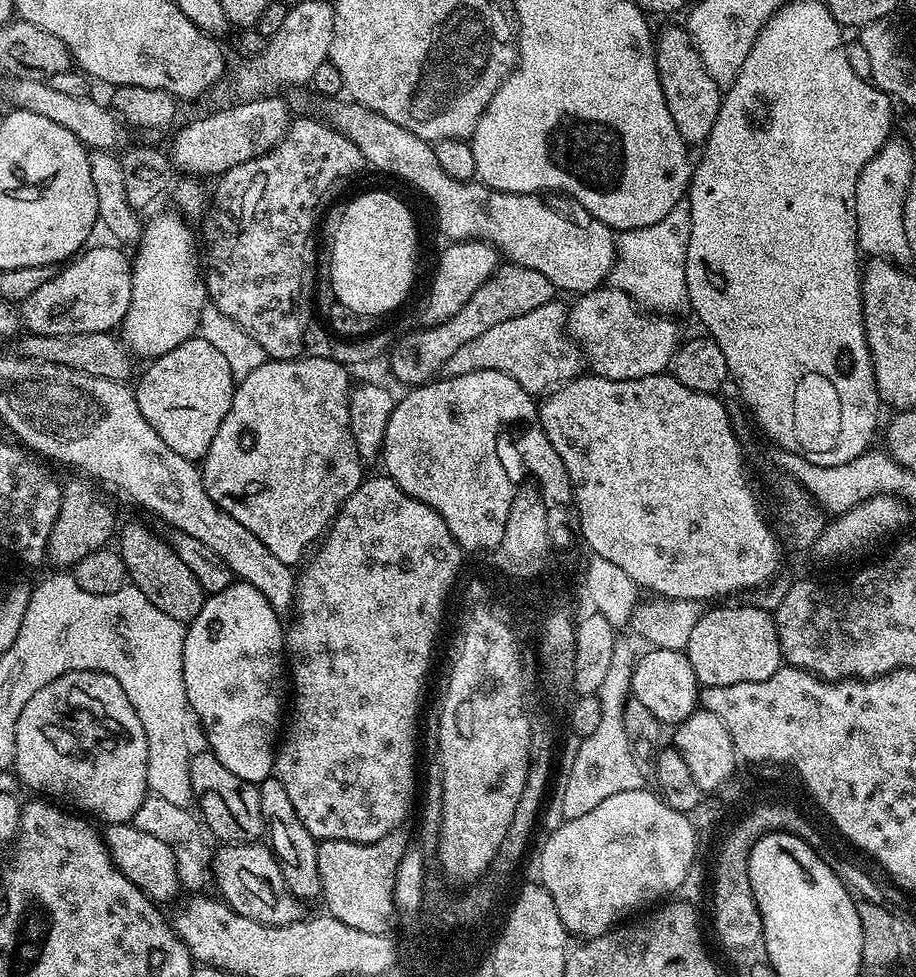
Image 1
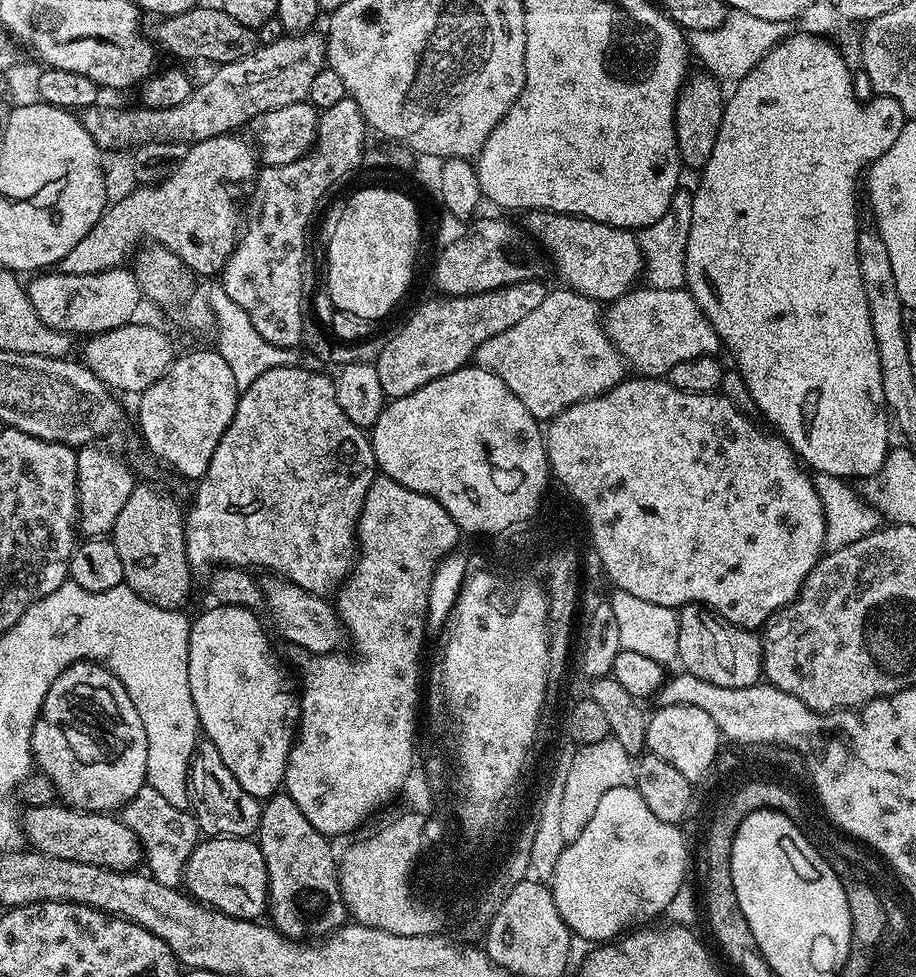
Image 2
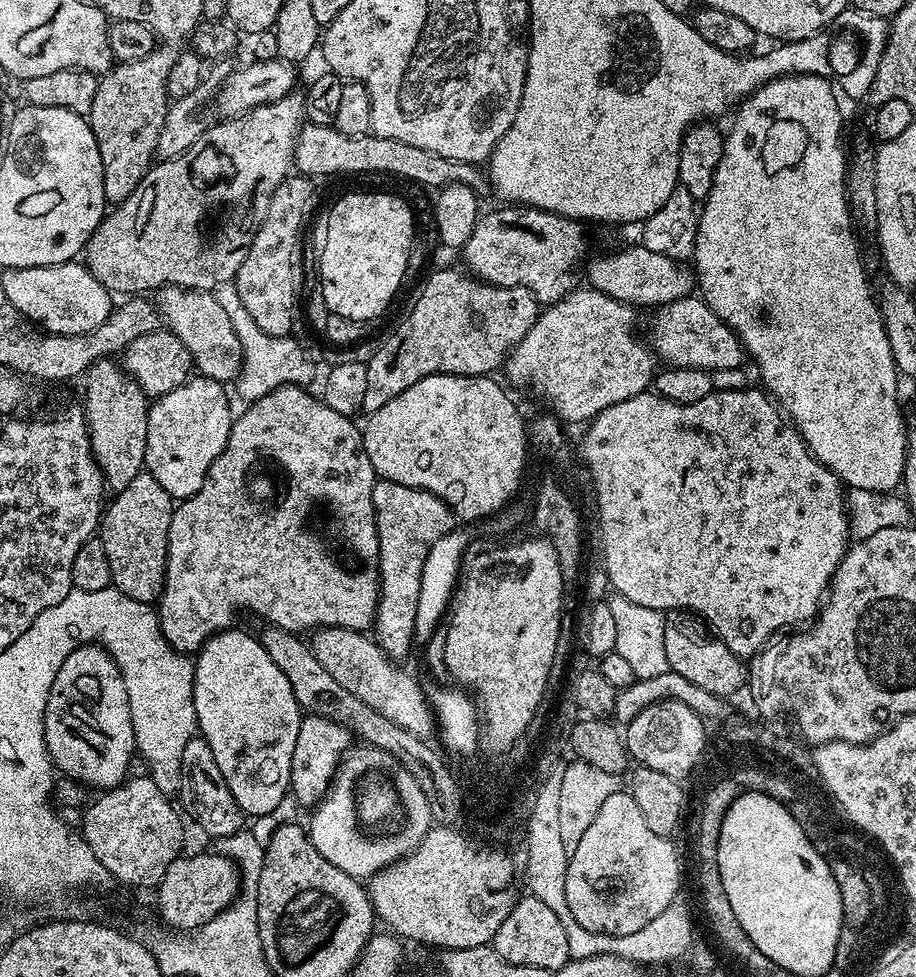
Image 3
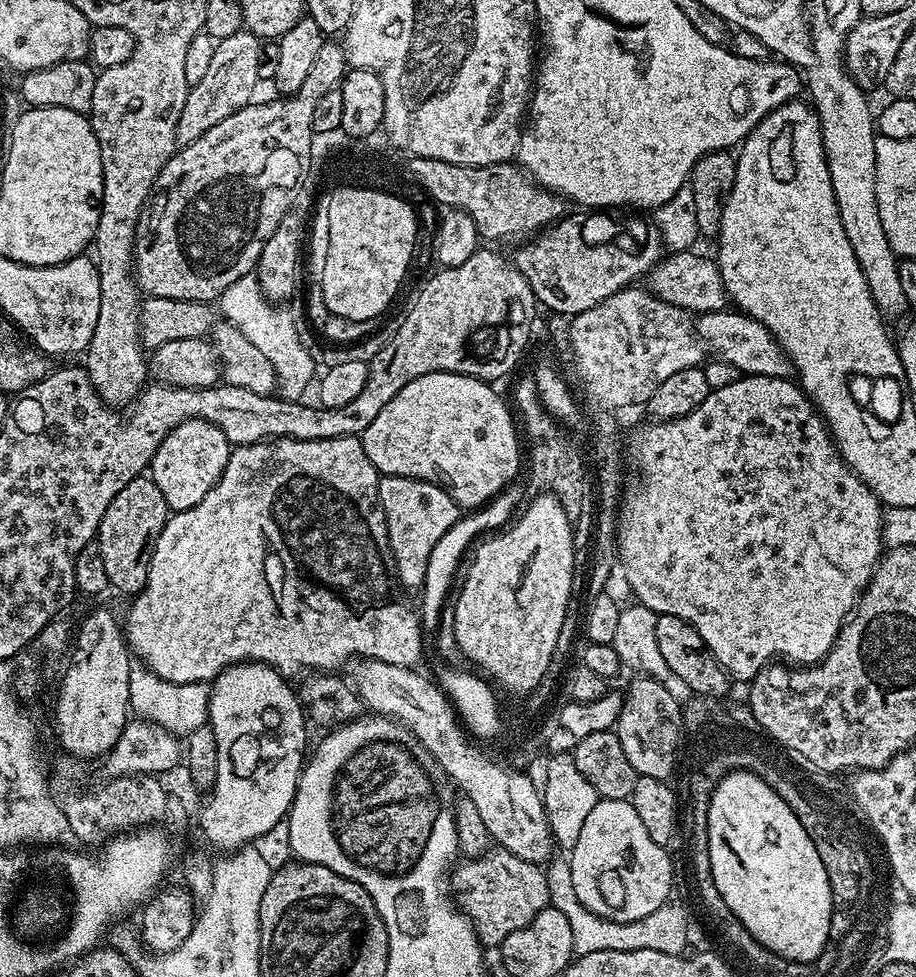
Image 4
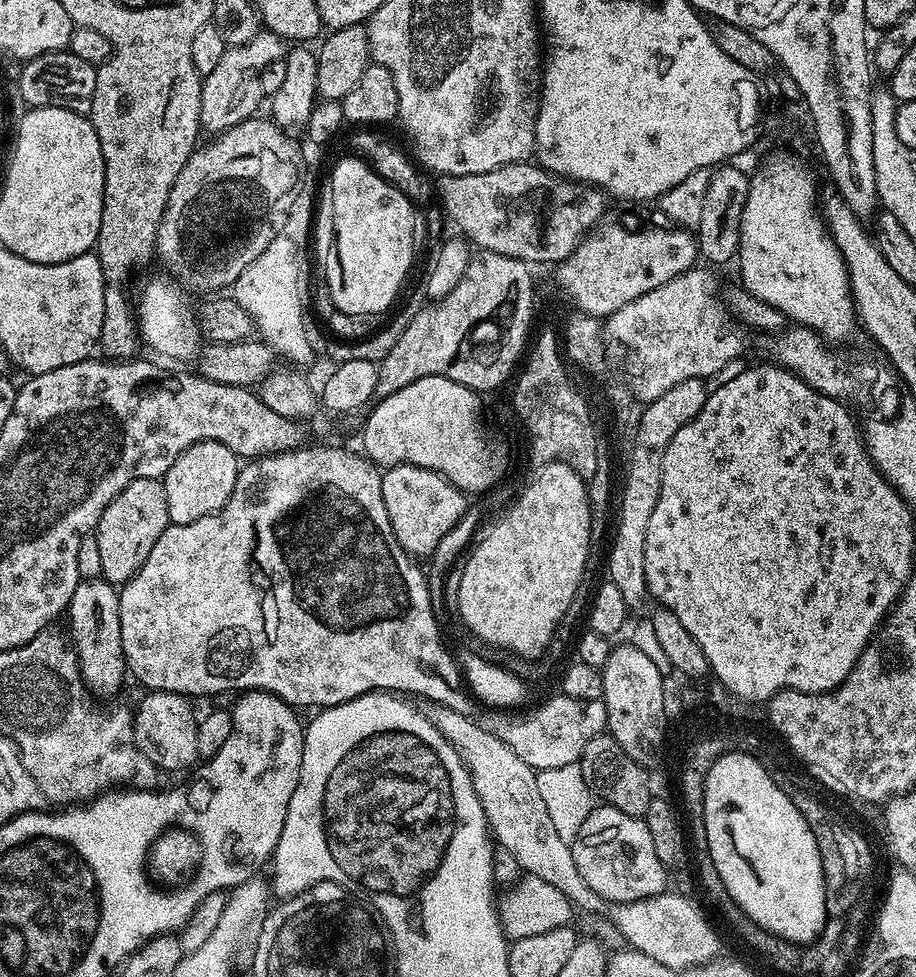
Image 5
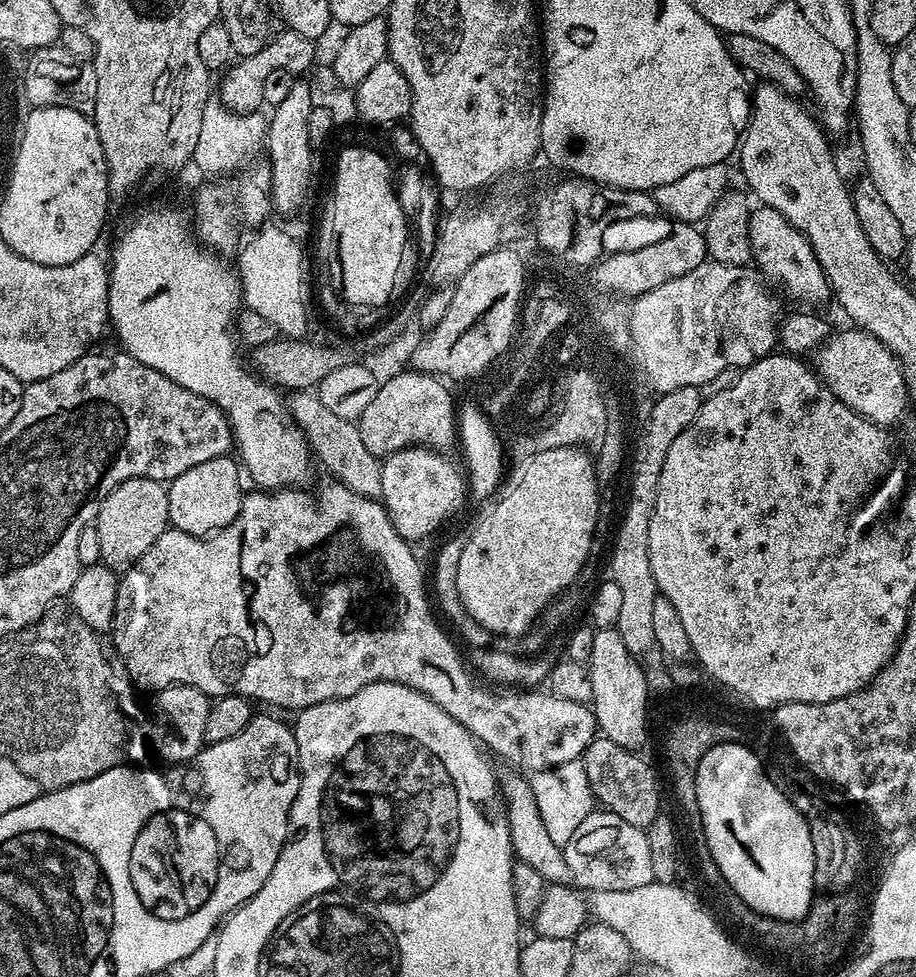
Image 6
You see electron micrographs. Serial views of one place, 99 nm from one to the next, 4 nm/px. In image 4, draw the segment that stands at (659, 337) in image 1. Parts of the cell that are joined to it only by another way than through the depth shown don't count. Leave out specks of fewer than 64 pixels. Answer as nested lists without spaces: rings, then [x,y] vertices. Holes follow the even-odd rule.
[[[723,310],[717,312],[705,312],[695,321],[694,331],[705,345],[710,346],[710,352],[717,356],[724,364],[729,364],[732,368],[737,368],[737,373],[745,376],[783,376],[785,378],[793,375],[794,369],[790,358],[782,350],[775,336],[766,326],[749,316],[745,316],[739,310]]]

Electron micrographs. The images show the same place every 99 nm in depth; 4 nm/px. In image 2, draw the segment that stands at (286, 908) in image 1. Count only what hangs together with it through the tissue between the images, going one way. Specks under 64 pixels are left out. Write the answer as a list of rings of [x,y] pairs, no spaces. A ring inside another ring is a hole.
[[[214,836],[201,839],[184,867],[182,884],[193,900],[239,920],[263,917],[260,915],[263,912],[265,915],[269,907],[266,862],[259,843],[252,838]]]

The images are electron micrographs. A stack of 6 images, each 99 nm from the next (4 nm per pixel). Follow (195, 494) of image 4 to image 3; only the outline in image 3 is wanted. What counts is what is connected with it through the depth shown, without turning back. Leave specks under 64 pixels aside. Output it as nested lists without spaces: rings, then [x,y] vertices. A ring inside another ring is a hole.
[[[193,374],[186,382],[151,401],[146,426],[145,469],[158,478],[162,490],[179,502],[198,494],[202,482],[218,454],[230,438],[234,411],[228,405],[225,385],[203,374]]]

